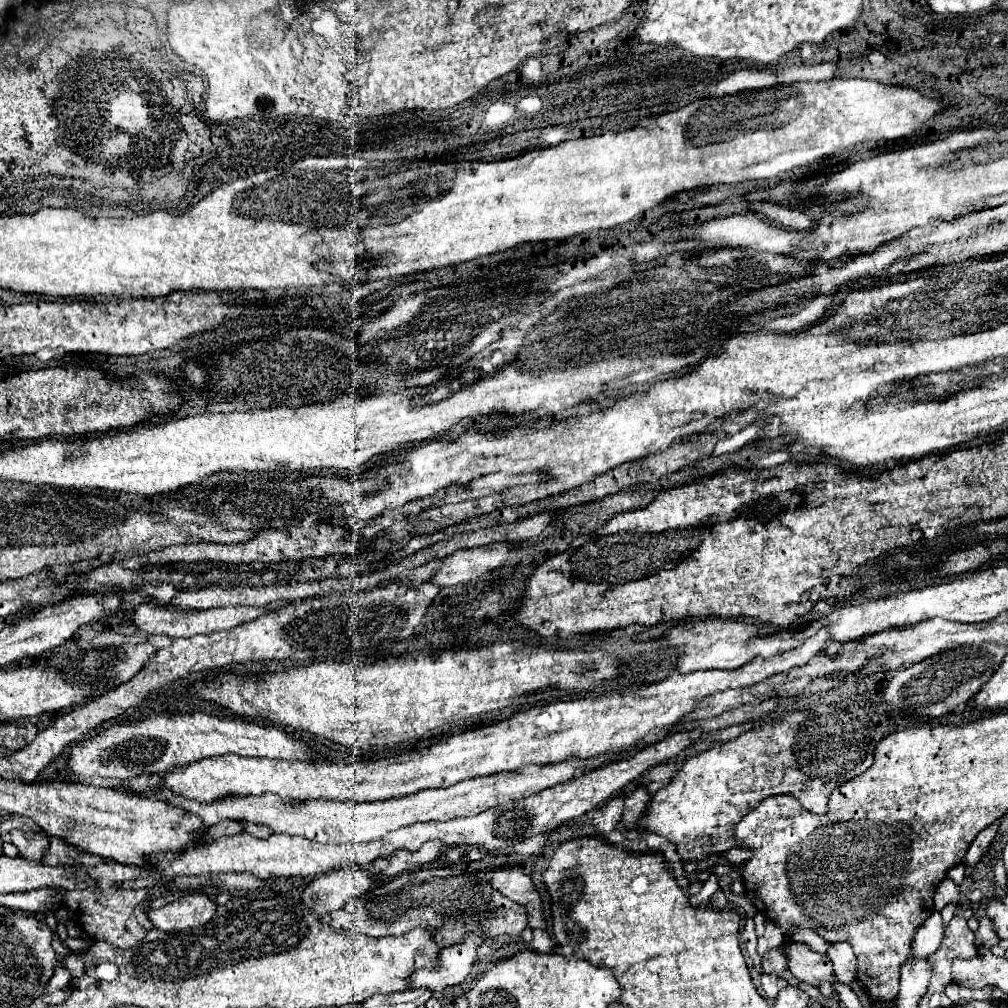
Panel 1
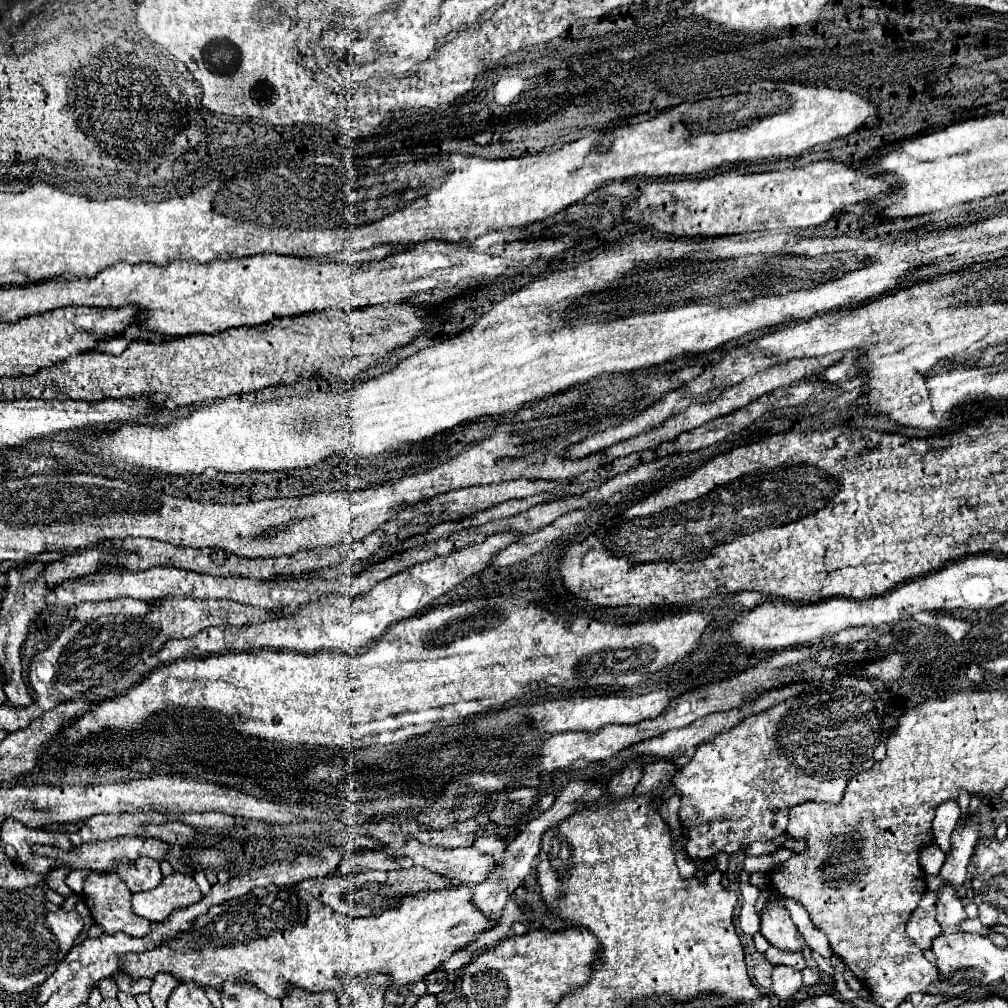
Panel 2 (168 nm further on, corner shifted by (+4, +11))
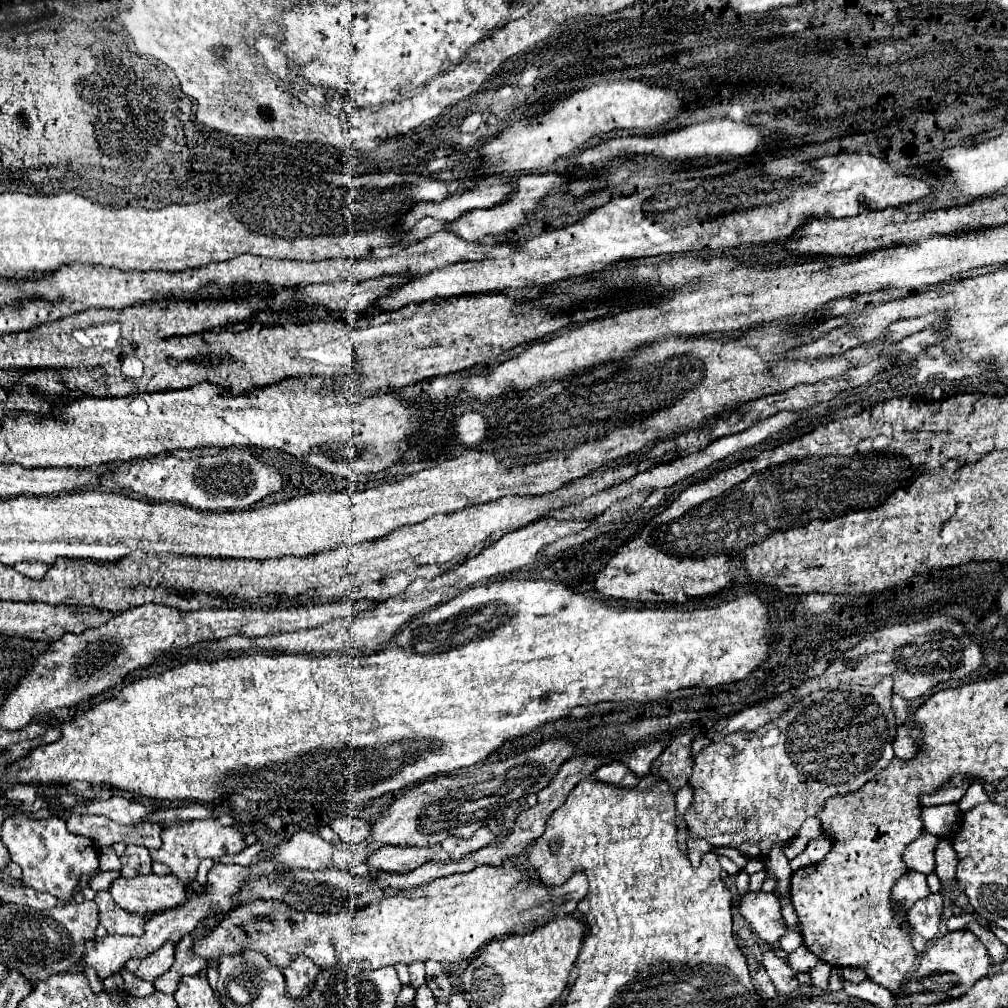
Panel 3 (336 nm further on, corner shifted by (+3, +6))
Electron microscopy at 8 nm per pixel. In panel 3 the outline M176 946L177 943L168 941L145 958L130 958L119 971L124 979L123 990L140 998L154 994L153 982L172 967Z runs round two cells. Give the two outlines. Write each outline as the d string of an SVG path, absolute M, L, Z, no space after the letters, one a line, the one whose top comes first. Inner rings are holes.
M168 941L162 944L159 950L145 958L130 958L128 963L125 964L126 969L141 980L153 983L156 978L162 976L172 967L176 946L177 943Z
M126 965L121 966L119 973L122 975L122 979L124 979L123 990L126 990L126 992L130 992L130 994L134 994L134 996L139 996L140 998L154 994L154 984L135 976L135 974L126 969Z

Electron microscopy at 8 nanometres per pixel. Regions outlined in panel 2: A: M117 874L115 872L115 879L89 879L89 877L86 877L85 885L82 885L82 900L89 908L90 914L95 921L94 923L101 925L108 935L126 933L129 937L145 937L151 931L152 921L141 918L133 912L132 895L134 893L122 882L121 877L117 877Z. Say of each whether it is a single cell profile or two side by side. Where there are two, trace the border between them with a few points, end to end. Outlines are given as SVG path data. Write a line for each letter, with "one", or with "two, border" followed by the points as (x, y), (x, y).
A: one

